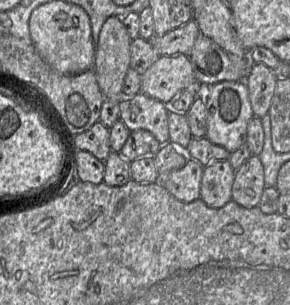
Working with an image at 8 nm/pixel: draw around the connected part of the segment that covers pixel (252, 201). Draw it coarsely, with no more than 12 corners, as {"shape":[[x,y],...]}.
{"shape":[[251,155],[235,170],[232,201],[256,207],[265,187]]}

